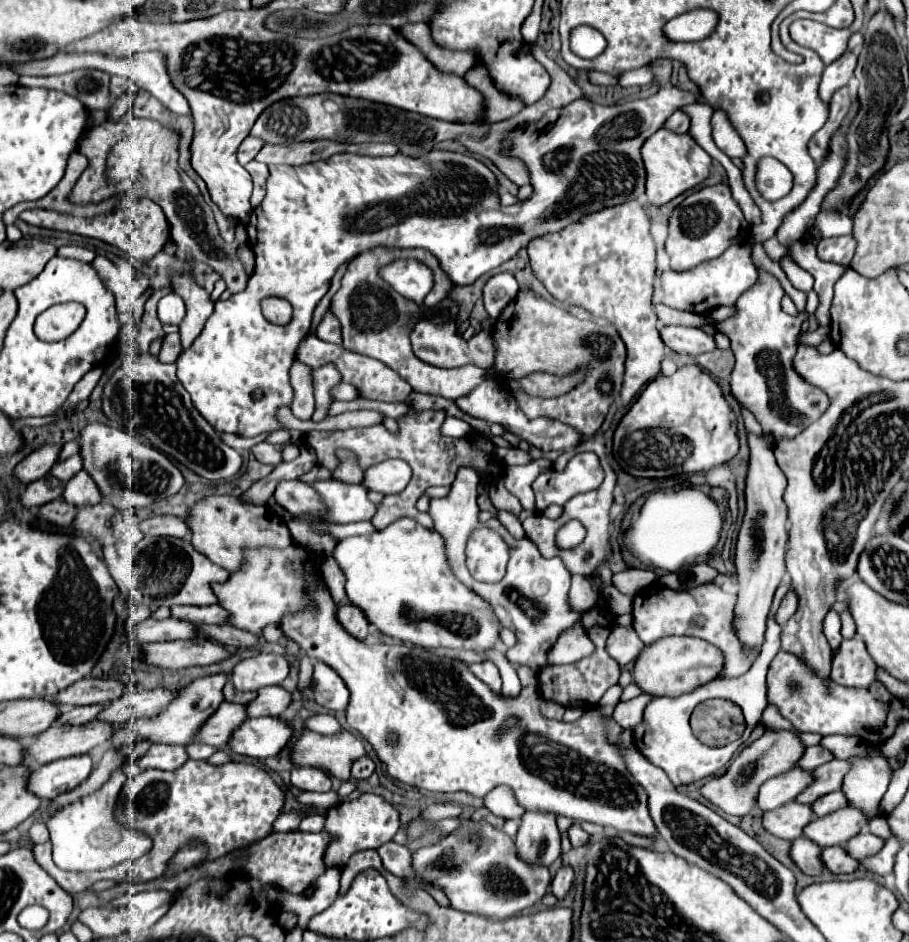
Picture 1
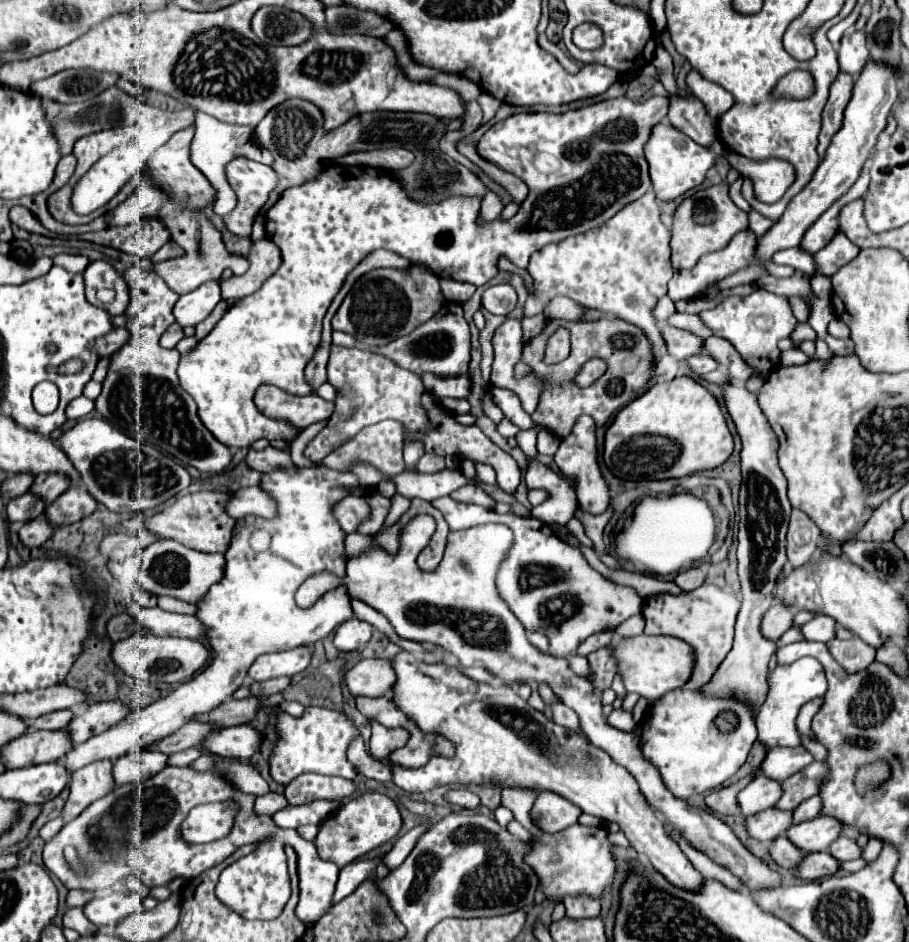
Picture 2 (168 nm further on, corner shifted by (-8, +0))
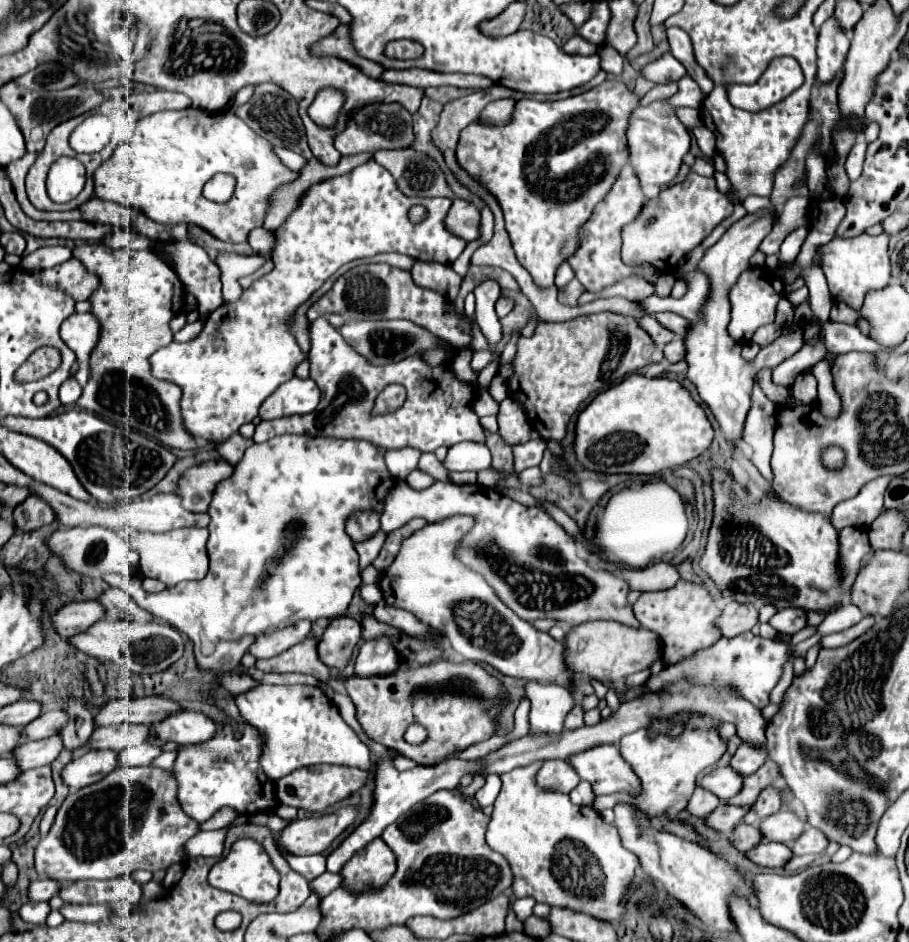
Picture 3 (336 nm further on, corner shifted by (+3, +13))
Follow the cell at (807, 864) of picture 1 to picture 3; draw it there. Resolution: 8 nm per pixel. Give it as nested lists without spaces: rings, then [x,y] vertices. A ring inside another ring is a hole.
[[[740,823],[740,825],[736,825],[736,829],[734,829],[734,833],[732,833],[732,843],[734,843],[734,847],[738,849],[738,851],[748,851],[748,849],[754,849],[756,845],[760,845],[762,841],[764,841],[764,837],[760,837],[760,831],[758,831],[758,827],[754,827],[754,825],[748,825],[748,823]]]

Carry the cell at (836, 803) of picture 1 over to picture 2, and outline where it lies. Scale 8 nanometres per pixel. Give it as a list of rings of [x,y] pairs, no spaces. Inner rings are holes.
[[[811,796],[793,810],[793,820],[797,824],[797,822],[809,820],[809,818],[815,818],[817,814],[819,814],[819,796]]]

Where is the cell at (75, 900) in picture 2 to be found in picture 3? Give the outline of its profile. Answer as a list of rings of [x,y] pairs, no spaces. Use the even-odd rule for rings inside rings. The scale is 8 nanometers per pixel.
[[[38,879],[30,885],[30,899],[32,901],[50,901],[54,895],[58,895],[62,889],[60,881],[52,879]]]

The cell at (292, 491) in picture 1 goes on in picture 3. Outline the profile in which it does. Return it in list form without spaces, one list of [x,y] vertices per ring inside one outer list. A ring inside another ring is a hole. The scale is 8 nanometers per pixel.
[[[352,513],[352,517],[348,517],[348,535],[354,541],[362,541],[366,537],[370,537],[372,533],[376,533],[380,529],[380,513]]]

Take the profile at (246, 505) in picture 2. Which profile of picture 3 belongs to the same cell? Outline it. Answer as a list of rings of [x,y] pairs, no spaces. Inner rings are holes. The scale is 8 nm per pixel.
[[[204,461],[184,473],[180,479],[180,495],[184,509],[192,513],[208,511],[212,493],[220,481],[232,475],[232,465],[228,461]]]

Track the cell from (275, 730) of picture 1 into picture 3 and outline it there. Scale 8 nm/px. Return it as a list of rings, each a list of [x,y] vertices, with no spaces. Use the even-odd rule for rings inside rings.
[[[182,711],[170,715],[160,723],[152,723],[154,735],[162,741],[176,741],[182,745],[198,745],[204,743],[222,729],[222,725],[200,711]]]

